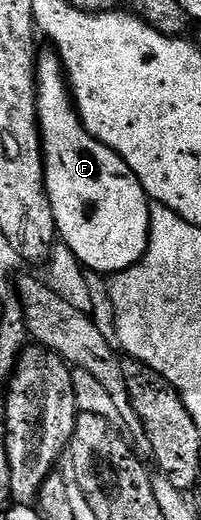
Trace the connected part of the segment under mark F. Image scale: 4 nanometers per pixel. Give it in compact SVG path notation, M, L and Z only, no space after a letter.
M42 52L36 58L37 123L40 126L41 152L44 153L46 195L50 199L53 222L57 224L56 236L73 252L86 270L94 269L97 273L105 273L104 275L122 273L124 269L132 267L149 249L149 206L151 204L149 196L143 191L143 187L131 171L131 167L127 167L127 163L119 154L111 151L111 147L107 147L85 130L81 117L77 113L77 106L73 104L73 95L69 92L69 82L65 75L65 69L61 66L61 59L56 52L48 52L45 54Z

